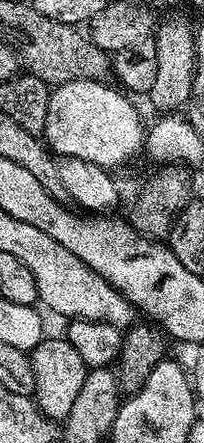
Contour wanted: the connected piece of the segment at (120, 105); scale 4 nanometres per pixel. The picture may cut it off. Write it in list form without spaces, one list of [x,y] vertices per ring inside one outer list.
[[[81,79],[57,84],[51,90],[44,143],[55,156],[115,169],[143,154],[144,127],[142,131],[142,119],[130,104],[131,96],[108,84],[96,79]]]

